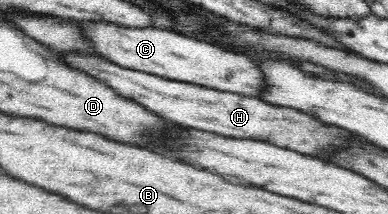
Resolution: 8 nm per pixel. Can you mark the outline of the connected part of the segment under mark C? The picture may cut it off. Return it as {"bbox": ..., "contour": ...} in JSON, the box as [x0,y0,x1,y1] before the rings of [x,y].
{"bbox":[83,23,267,99],"contour":[[[83,23],[83,31],[87,33],[87,37],[91,37],[91,41],[95,41],[95,49],[107,61],[123,69],[135,69],[169,81],[264,99],[262,95],[267,86],[263,70],[242,53],[223,51],[204,41],[179,36],[168,29],[121,29],[112,23]]]}

